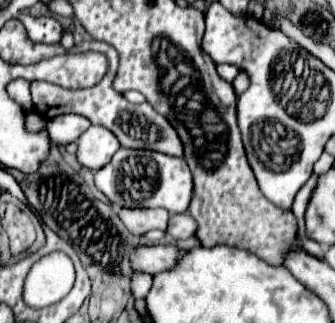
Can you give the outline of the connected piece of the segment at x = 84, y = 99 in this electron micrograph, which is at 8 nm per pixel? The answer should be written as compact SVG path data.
M108 66L108 74L98 82L94 88L84 88L84 90L66 90L56 84L46 84L46 82L32 82L32 102L38 114L44 118L54 118L58 114L80 114L88 118L92 124L100 124L108 128L124 148L146 148L146 150L156 150L162 154L170 156L182 156L182 146L180 138L176 138L176 130L168 124L168 120L160 114L154 112L154 108L144 102L144 104L130 104L120 92L114 90L112 82L116 78L116 70Z

